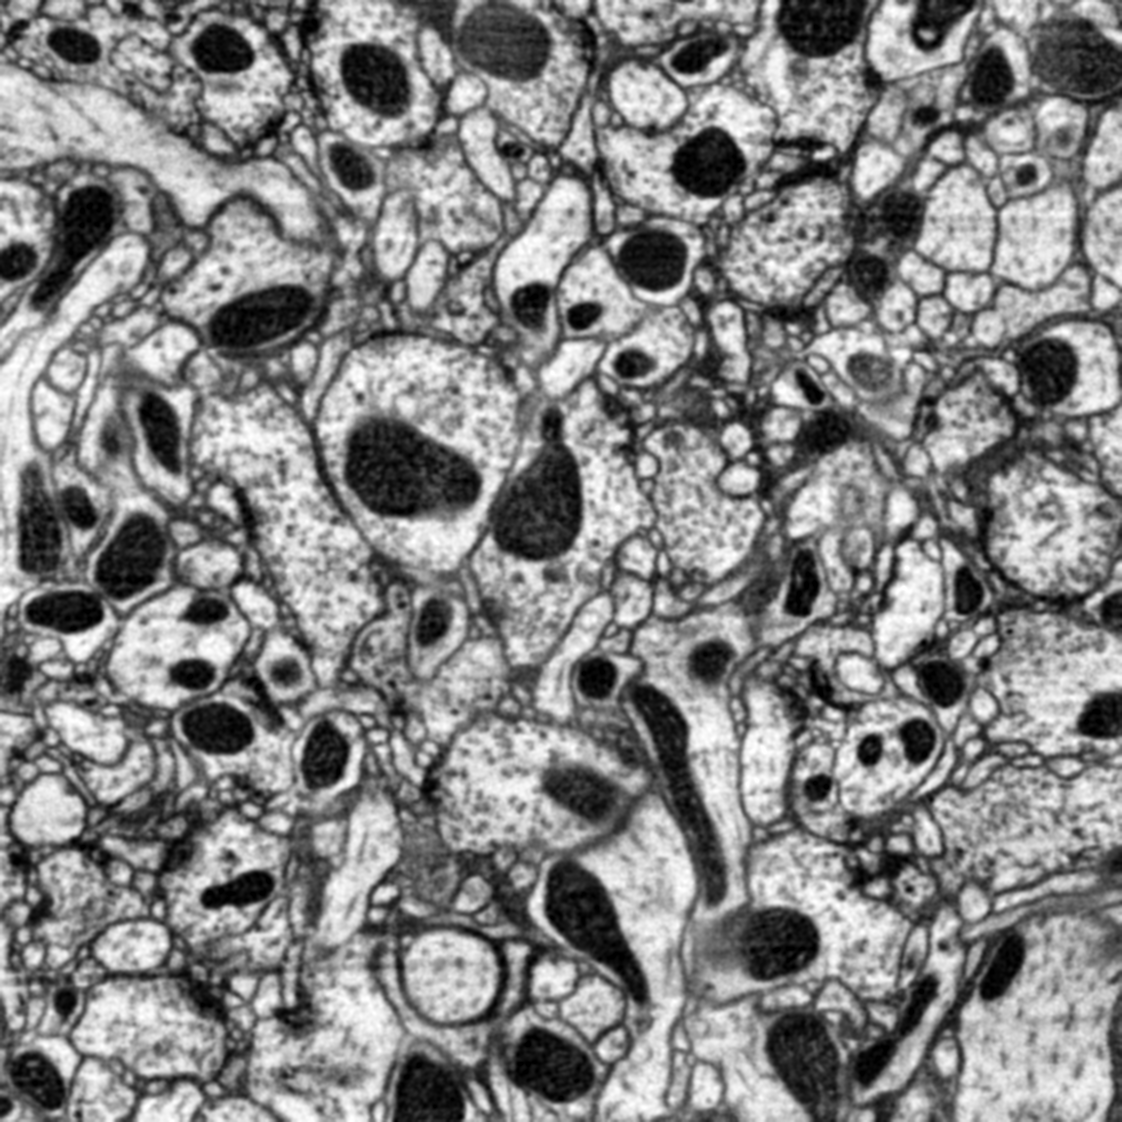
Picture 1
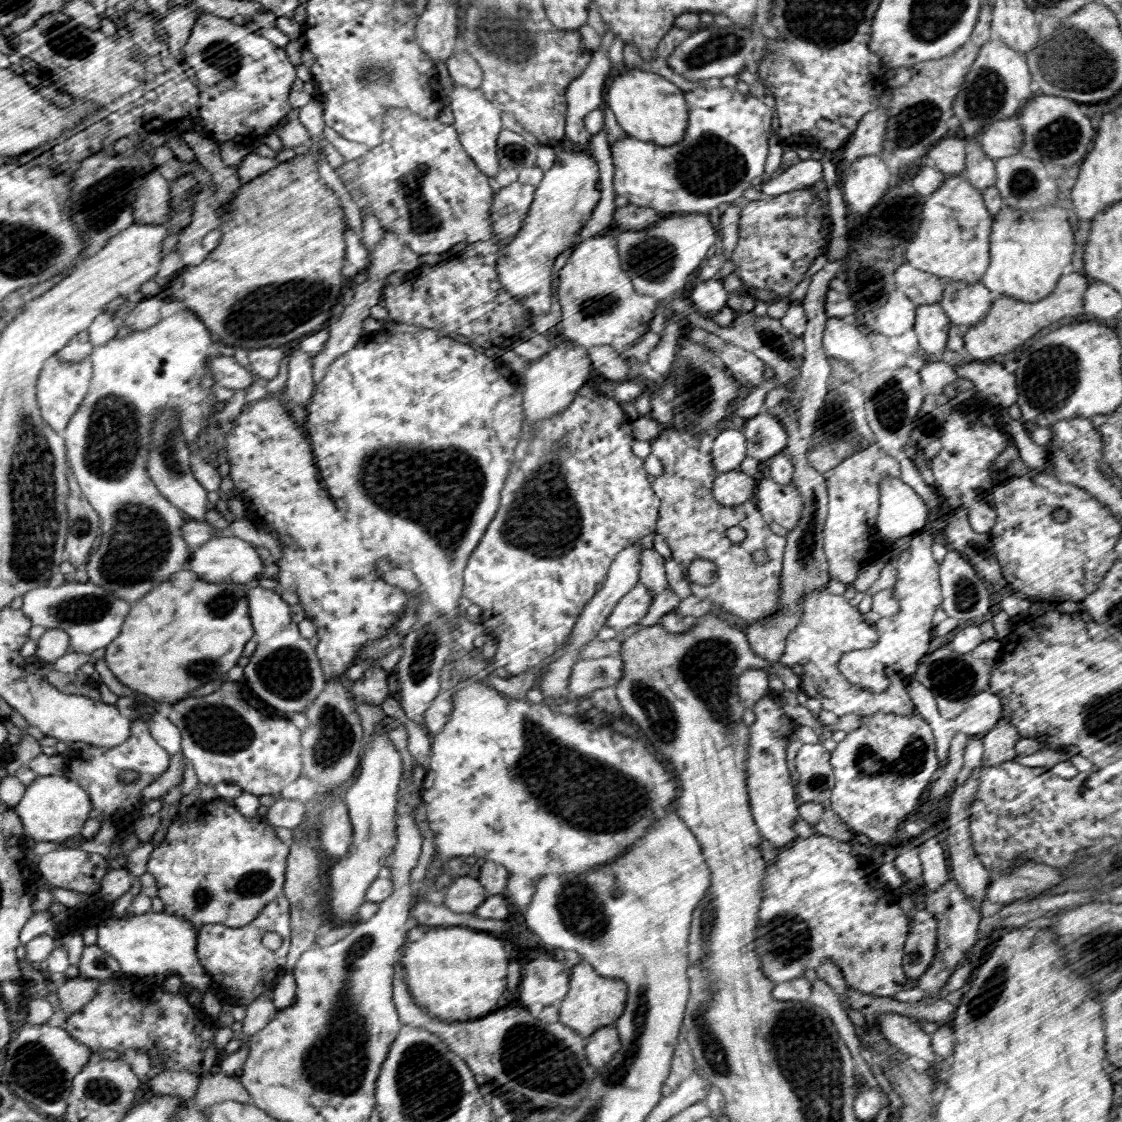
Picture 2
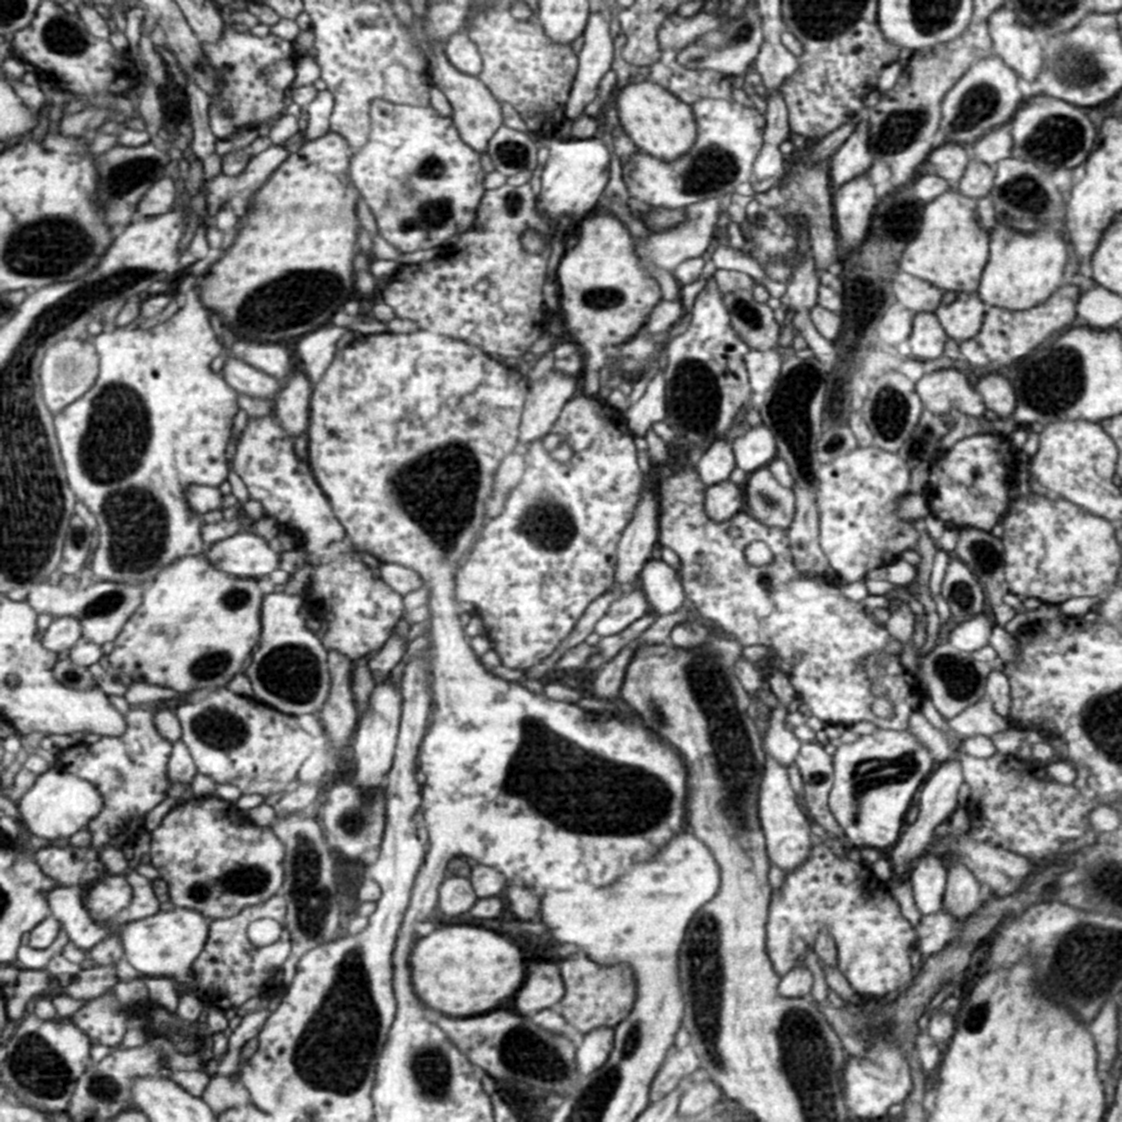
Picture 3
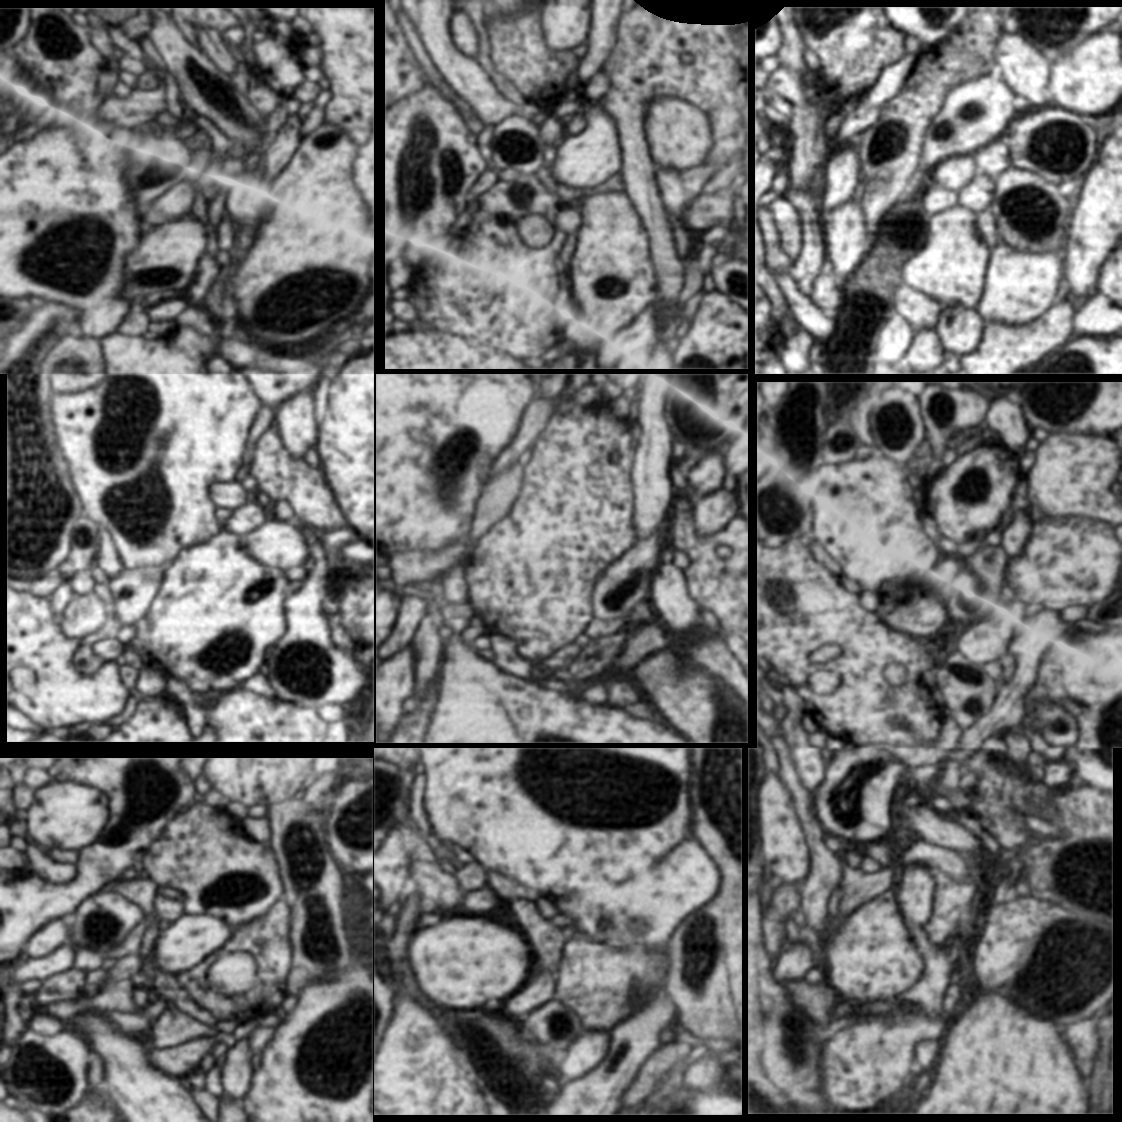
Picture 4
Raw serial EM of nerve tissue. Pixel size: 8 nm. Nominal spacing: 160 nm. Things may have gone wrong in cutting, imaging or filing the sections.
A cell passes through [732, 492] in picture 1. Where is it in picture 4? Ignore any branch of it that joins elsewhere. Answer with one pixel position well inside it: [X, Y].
[714, 512]

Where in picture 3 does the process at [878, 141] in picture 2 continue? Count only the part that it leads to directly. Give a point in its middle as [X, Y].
[852, 159]

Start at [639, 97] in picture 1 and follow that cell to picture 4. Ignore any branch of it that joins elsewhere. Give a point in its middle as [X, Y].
[680, 134]

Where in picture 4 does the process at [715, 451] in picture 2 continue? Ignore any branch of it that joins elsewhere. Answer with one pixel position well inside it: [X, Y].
[710, 474]

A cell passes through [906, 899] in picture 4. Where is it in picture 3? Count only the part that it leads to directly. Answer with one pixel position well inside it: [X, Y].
[929, 879]

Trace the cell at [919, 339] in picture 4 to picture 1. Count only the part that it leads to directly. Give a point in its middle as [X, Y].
[934, 316]

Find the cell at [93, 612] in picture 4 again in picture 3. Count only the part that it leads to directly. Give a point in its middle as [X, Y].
[63, 633]

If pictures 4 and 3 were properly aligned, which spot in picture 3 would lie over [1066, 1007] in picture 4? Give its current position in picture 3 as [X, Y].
[1072, 1014]

